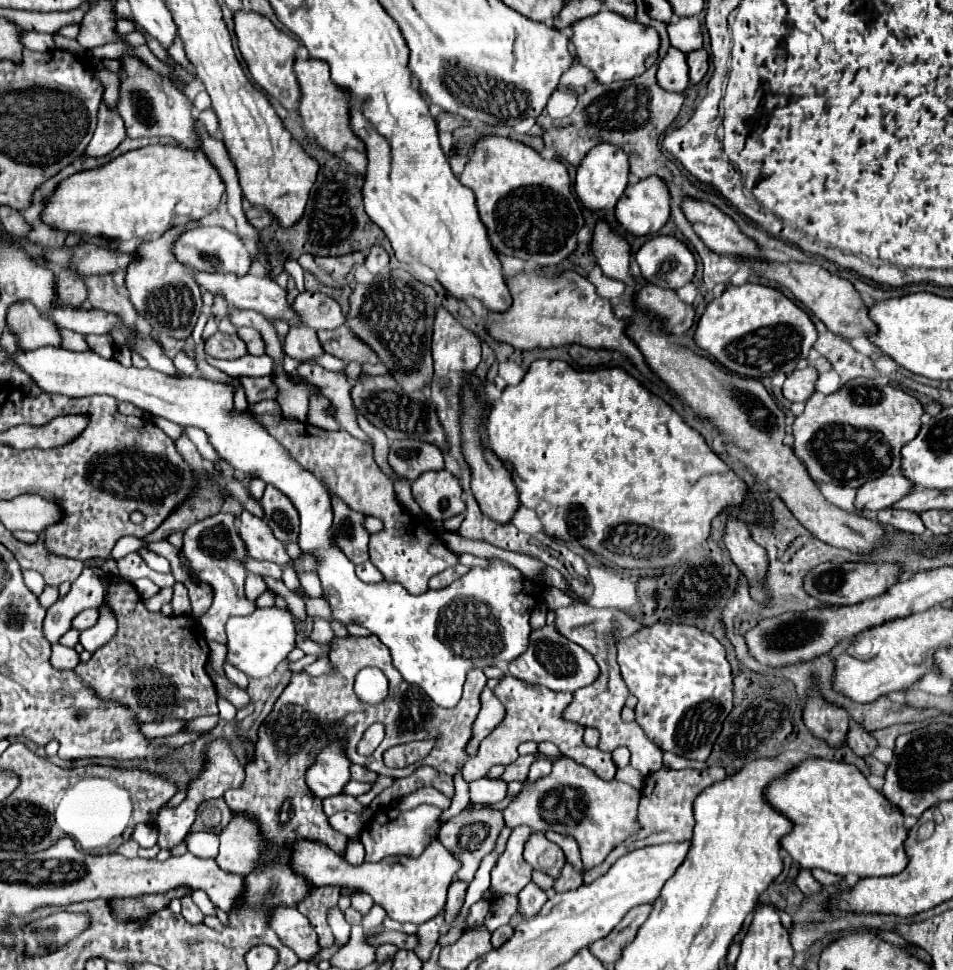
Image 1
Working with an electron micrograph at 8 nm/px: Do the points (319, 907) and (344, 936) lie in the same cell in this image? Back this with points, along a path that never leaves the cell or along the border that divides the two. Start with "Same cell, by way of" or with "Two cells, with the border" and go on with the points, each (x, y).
Two cells, with the border (334, 945), (335, 938), (332, 934), (332, 929), (330, 928), (328, 922), (328, 914), (330, 913), (330, 910), (333, 910), (335, 907), (337, 907)

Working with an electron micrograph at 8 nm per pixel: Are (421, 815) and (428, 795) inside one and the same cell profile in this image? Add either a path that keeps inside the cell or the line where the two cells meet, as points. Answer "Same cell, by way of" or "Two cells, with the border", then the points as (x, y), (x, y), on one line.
Two cells, with the border (394, 804), (395, 807), (403, 811), (411, 810), (422, 804), (437, 806), (441, 811)

